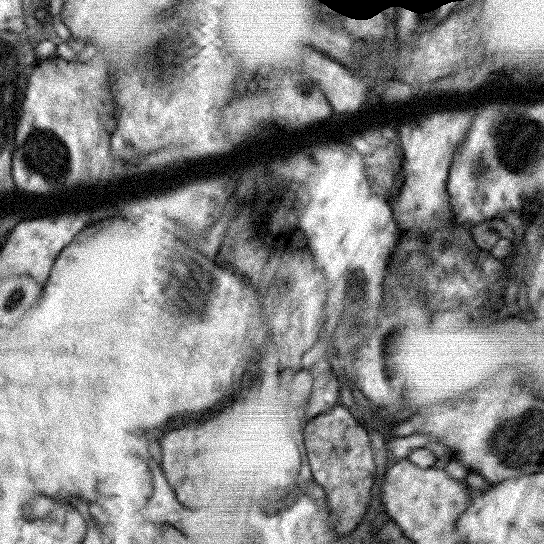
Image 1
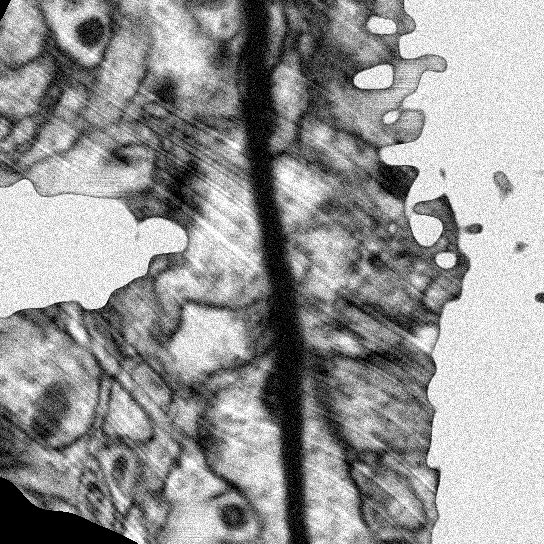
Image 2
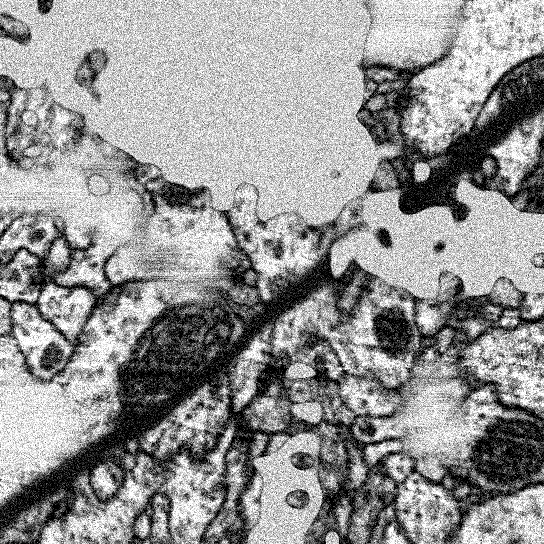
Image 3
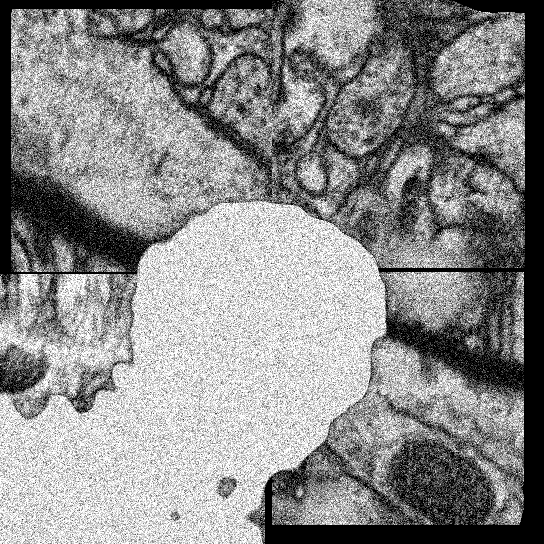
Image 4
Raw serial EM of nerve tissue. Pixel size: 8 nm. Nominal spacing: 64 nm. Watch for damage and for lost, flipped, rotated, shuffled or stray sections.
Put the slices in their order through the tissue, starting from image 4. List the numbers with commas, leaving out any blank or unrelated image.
4, 1, 2, 3

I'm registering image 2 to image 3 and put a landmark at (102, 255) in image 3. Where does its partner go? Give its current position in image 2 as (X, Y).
(168, 426)

